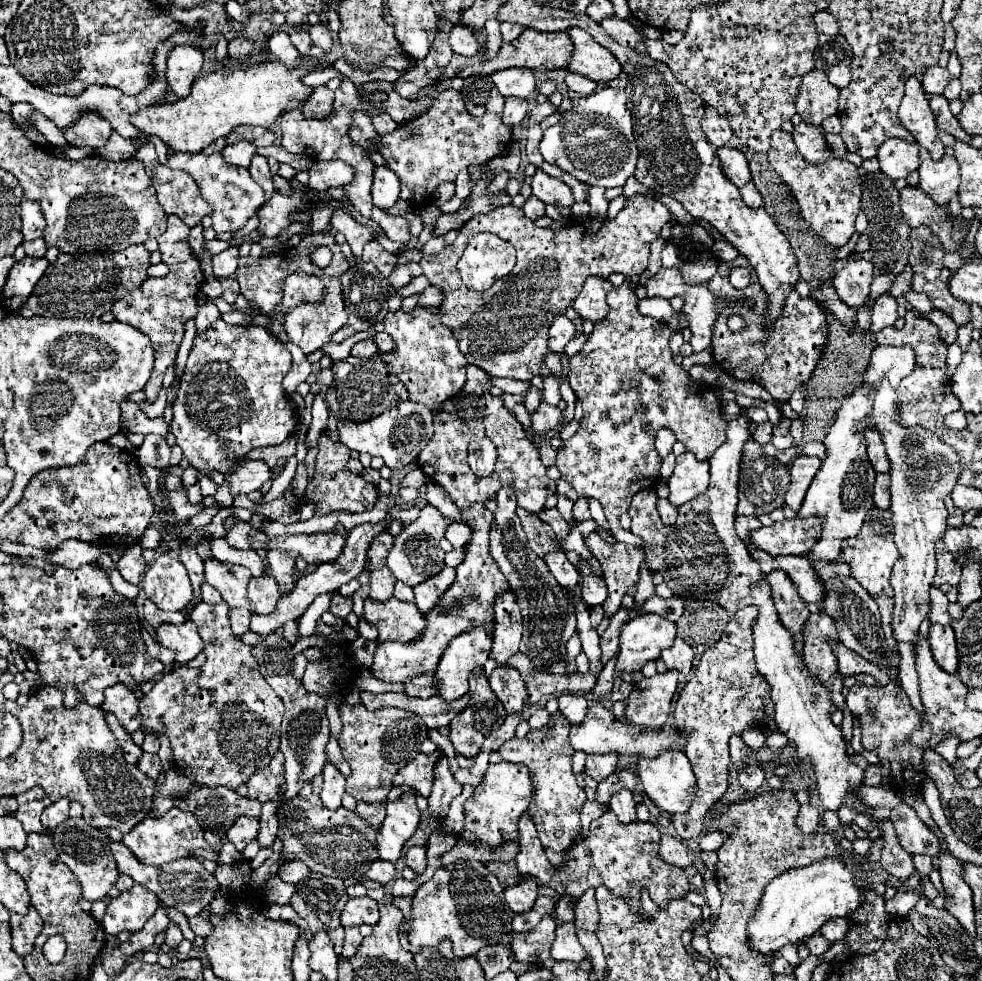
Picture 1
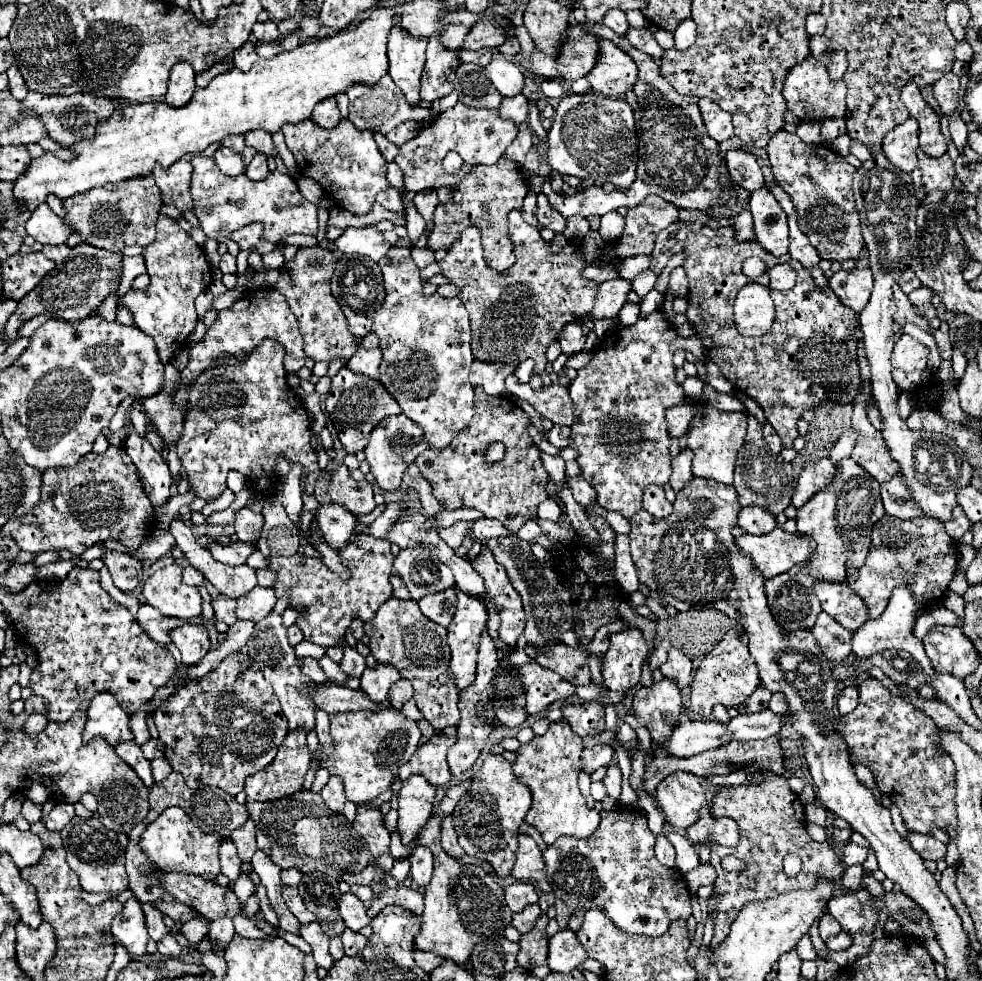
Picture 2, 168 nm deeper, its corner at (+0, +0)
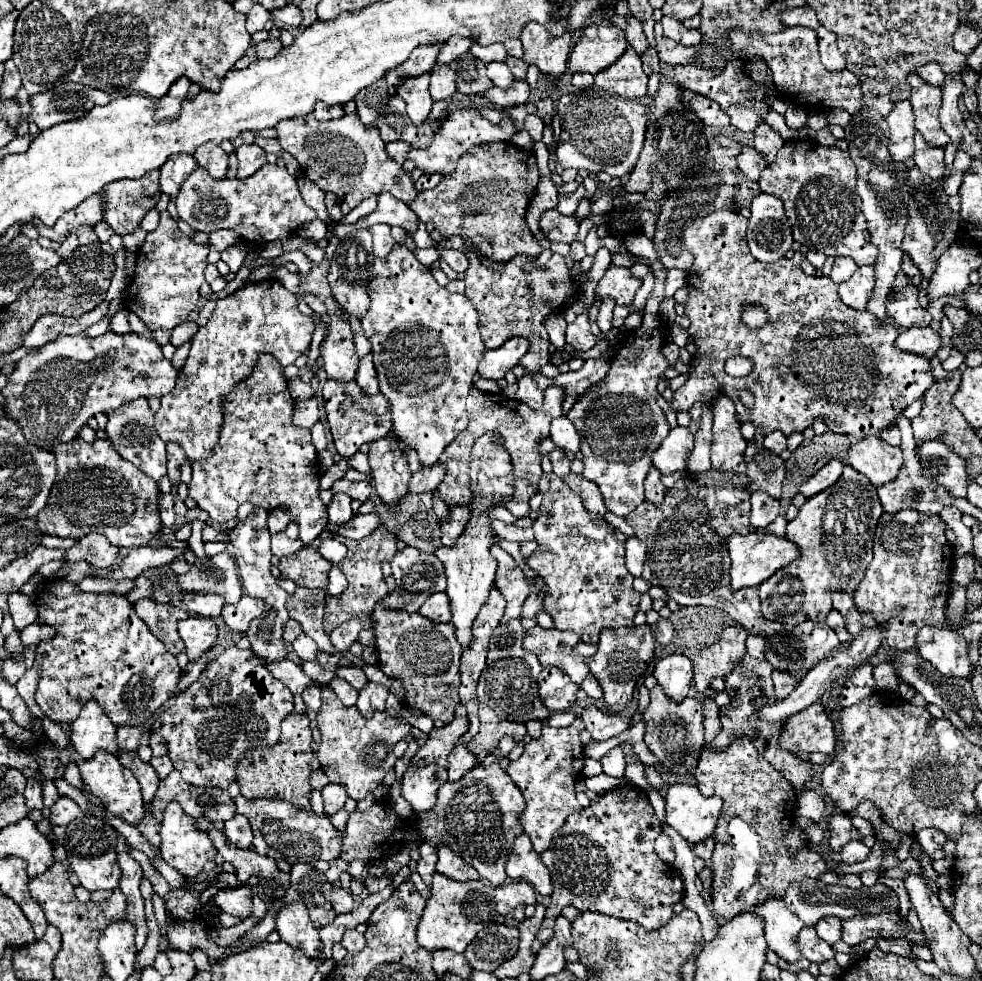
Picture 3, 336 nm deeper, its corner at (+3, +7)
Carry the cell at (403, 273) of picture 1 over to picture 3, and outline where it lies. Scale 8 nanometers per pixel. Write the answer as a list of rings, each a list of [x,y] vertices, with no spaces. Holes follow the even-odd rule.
[[[396,243],[392,253],[384,259],[374,259],[372,267],[374,275],[368,285],[372,301],[368,313],[362,317],[362,327],[366,337],[372,341],[380,393],[392,405],[392,431],[408,441],[408,445],[416,449],[420,461],[428,467],[438,461],[442,451],[468,425],[466,399],[478,361],[486,351],[478,333],[478,313],[466,295],[450,293],[446,287],[440,287],[432,277],[432,271],[418,263],[406,245]]]

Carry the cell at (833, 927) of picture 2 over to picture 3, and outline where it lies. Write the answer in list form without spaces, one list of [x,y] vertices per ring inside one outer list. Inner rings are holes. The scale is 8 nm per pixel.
[[[822,917],[816,925],[814,925],[816,933],[820,939],[824,939],[826,943],[836,943],[840,941],[840,919],[838,917]]]

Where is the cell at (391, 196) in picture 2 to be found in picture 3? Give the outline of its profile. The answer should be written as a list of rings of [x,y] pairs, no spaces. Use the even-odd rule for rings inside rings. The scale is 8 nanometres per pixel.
[[[390,193],[378,195],[376,211],[360,221],[362,221],[360,229],[368,229],[370,225],[376,225],[376,223],[388,223],[388,225],[398,225],[398,227],[406,229],[408,235],[412,235],[418,225],[416,213],[406,203],[394,199]]]

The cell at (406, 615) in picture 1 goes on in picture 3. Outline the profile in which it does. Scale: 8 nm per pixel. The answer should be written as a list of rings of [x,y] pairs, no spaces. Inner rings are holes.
[[[382,603],[372,611],[374,617],[374,637],[378,651],[378,665],[388,677],[402,679],[406,687],[406,705],[420,709],[430,719],[442,719],[450,723],[454,719],[454,711],[460,705],[458,685],[460,685],[460,655],[462,647],[454,637],[454,625],[450,623],[434,623],[420,613],[406,611],[390,611],[384,609]]]

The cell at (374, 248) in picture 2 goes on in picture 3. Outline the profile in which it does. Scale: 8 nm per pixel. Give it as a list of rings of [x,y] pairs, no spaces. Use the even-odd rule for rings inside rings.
[[[372,225],[370,233],[374,237],[374,255],[376,257],[386,257],[392,251],[394,239],[390,235],[390,225]]]

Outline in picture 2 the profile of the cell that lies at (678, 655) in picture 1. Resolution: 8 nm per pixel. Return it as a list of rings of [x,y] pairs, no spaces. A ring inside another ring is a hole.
[[[677,648],[669,650],[667,662],[659,670],[665,678],[673,680],[679,686],[679,690],[683,690],[691,684],[691,672],[693,672],[691,658],[687,654],[683,654],[681,650],[677,650]]]

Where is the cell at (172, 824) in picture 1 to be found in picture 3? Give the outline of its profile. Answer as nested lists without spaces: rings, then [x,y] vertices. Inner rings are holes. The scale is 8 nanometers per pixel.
[[[176,801],[168,803],[168,807],[164,811],[164,819],[162,819],[162,825],[160,825],[160,839],[162,839],[162,843],[160,843],[162,859],[170,867],[174,867],[178,873],[182,873],[184,877],[190,877],[190,879],[194,879],[194,875],[198,875],[204,869],[204,865],[208,861],[214,861],[216,855],[218,855],[208,831],[198,829],[196,821],[190,815],[186,815],[182,811],[180,803],[176,803]]]

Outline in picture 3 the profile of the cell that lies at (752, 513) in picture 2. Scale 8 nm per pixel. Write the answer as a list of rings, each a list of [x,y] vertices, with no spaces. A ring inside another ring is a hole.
[[[752,493],[752,511],[750,511],[750,525],[754,529],[766,529],[780,511],[778,499],[770,499],[764,493]]]

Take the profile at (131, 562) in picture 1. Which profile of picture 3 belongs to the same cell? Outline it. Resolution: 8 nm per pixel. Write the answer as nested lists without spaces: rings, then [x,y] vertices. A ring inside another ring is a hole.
[[[86,535],[82,537],[72,549],[66,549],[64,561],[86,561],[94,569],[110,571],[118,565],[120,549],[110,545],[110,541],[104,535]]]

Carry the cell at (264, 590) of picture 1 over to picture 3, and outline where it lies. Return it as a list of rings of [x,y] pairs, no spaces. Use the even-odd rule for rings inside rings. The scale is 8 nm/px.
[[[242,595],[242,599],[234,605],[226,605],[222,609],[222,619],[226,621],[226,625],[232,631],[244,633],[250,625],[250,621],[254,617],[258,617],[264,611],[264,603],[258,597],[250,597],[250,595]]]

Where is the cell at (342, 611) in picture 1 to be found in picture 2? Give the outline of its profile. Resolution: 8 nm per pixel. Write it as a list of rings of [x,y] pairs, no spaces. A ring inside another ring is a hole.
[[[353,534],[353,538],[349,538],[349,544],[339,550],[339,556],[351,574],[347,580],[341,580],[337,574],[333,574],[319,558],[305,556],[303,552],[291,558],[269,558],[271,568],[279,574],[279,580],[275,584],[277,598],[281,598],[283,590],[291,598],[293,608],[305,608],[305,616],[299,618],[297,626],[303,630],[305,640],[311,640],[323,648],[341,646],[341,638],[349,630],[353,618],[359,618],[361,622],[371,620],[377,608],[391,598],[389,576],[395,556],[391,554],[389,542],[383,538],[373,538],[369,534]],[[313,570],[319,572],[313,576]]]

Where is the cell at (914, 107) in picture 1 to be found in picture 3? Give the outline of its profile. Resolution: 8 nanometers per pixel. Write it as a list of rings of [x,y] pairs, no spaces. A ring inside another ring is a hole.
[[[908,75],[908,85],[912,89],[910,103],[914,107],[916,115],[916,129],[926,139],[930,147],[944,147],[950,137],[942,131],[938,111],[942,103],[942,91],[938,87],[932,87],[924,83],[918,75]]]

